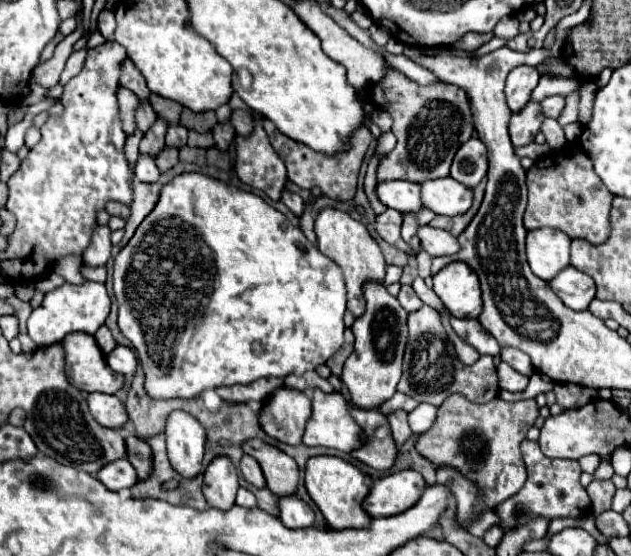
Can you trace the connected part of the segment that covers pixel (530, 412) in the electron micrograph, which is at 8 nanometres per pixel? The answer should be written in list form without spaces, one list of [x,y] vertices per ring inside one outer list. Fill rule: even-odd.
[[[450,395],[438,409],[436,423],[418,437],[416,451],[428,459],[434,469],[452,467],[480,489],[480,497],[474,505],[476,515],[486,509],[494,511],[526,483],[526,467],[522,463],[520,443],[538,419],[538,411],[540,407],[534,399],[508,403],[496,397],[490,403],[476,405],[468,399],[462,399],[462,395]]]

